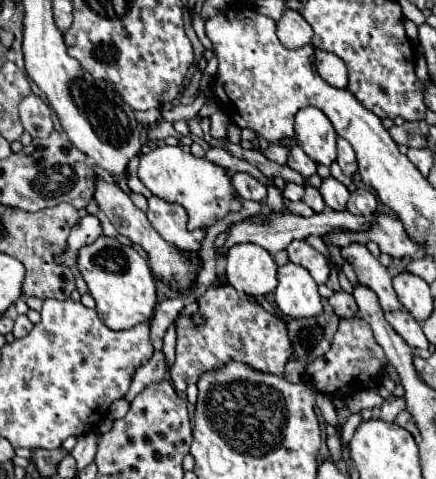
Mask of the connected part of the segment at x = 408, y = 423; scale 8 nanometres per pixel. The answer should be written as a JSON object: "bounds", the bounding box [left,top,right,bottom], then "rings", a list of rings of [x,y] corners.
{"bounds":[396,411,420,437],"rings":[[[402,411],[402,413],[396,417],[396,423],[398,423],[400,427],[404,427],[406,431],[410,431],[414,437],[420,435],[420,433],[416,431],[416,423],[412,423],[412,415],[408,415],[408,411]]]}

